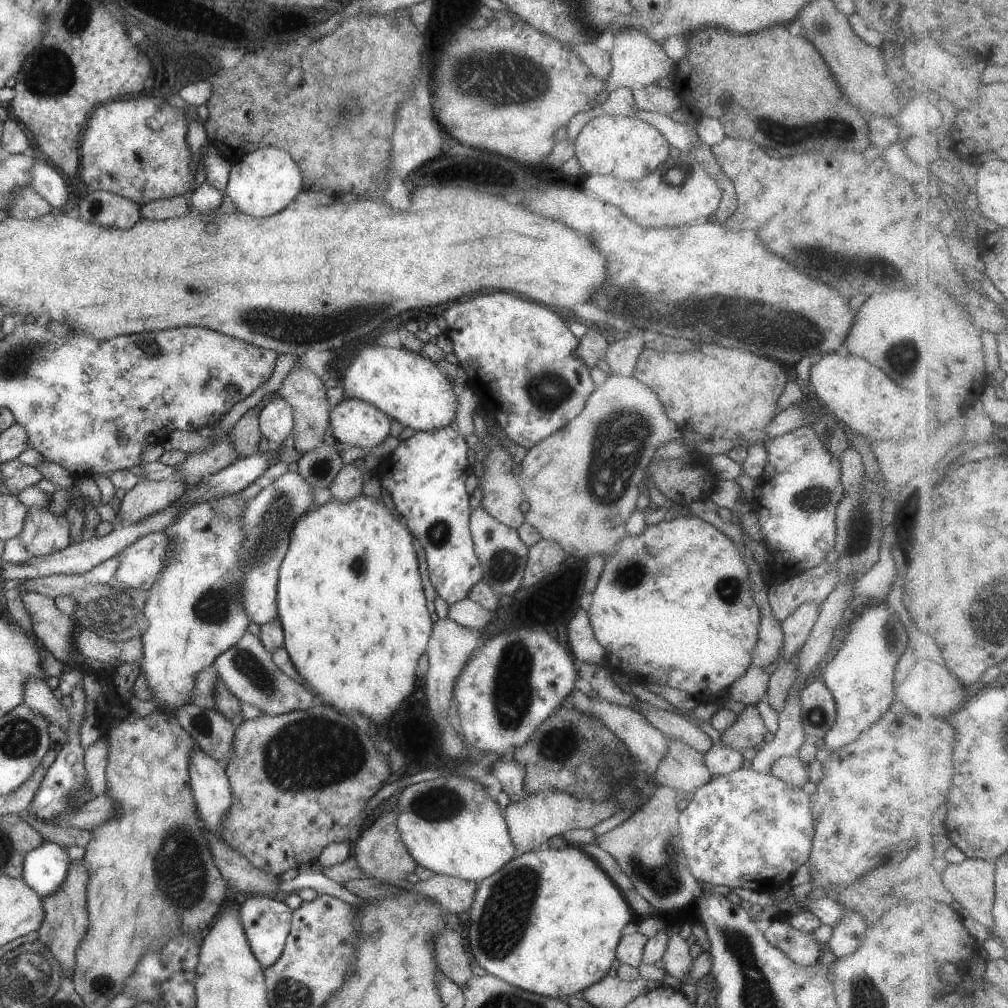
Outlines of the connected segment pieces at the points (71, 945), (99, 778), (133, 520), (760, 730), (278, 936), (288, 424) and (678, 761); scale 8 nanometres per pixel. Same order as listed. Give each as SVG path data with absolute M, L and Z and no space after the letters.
M71 860L68 866L68 874L62 886L54 890L52 894L42 897L42 904L46 916L42 920L42 926L37 930L40 934L39 939L46 944L56 956L56 960L62 966L62 979L72 977L76 966L76 950L82 944L82 940L88 934L90 926L89 914L87 909L87 886L89 874L83 860Z
M104 736L98 738L92 746L84 749L86 784L92 794L102 794L107 787L106 765L108 764L108 746Z
M140 479L123 497L117 510L120 526L138 524L148 516L165 510L184 494L186 486L179 479L146 480Z
M746 705L736 718L736 722L728 730L724 730L720 738L726 746L744 752L750 748L758 749L763 743L766 732L767 728L756 705Z
M253 895L241 904L239 910L242 926L256 960L262 963L262 968L276 964L276 960L282 956L291 929L293 910L286 903L264 895Z
M282 397L263 404L259 414L261 435L272 447L282 446L290 439L294 428L293 410Z
M669 739L668 752L654 774L657 783L680 790L682 796L694 792L711 779L704 755L682 740Z

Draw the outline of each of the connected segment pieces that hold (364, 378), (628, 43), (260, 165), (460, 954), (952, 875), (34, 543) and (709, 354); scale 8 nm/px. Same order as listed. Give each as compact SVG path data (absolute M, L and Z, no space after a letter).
M368 346L353 357L339 384L343 385L345 397L366 400L405 428L434 432L453 425L458 398L447 374L433 360L424 357L404 347Z
M623 27L620 32L613 32L613 48L610 53L612 70L605 81L604 90L614 92L618 87L648 86L657 84L674 73L676 62L666 55L660 43L650 38L644 30L635 27Z
M276 146L256 148L231 163L225 194L238 212L256 217L268 217L280 212L303 190L303 176L286 150Z
M452 926L444 927L434 938L434 960L438 971L450 978L456 986L463 987L474 976L470 952L462 944L462 937Z
M969 858L962 864L951 864L944 880L951 898L958 900L964 910L993 933L996 928L997 863Z
M30 506L18 536L31 555L46 556L70 544L70 522L65 515L52 514L48 507Z
M700 344L686 352L656 352L650 348L644 348L638 356L638 362L633 377L646 384L652 392L655 392L664 406L668 420L676 424L676 428L683 432L700 432L705 438L718 437L735 439L741 436L743 439L755 438L758 442L764 442L763 433L776 416L778 398L784 392L788 376L786 367L763 356L756 356L748 351L728 350L716 344Z

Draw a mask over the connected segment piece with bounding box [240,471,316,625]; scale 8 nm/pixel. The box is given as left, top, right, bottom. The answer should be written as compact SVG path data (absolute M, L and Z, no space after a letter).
M286 471L247 502L248 506L242 514L246 540L242 542L240 554L240 568L244 572L244 596L240 606L244 606L248 622L262 625L279 618L276 598L280 565L288 550L294 524L316 506L313 492L313 487L300 473Z

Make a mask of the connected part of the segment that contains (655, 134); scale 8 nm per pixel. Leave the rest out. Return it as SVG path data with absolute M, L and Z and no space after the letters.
M604 115L592 118L580 130L575 155L587 175L612 175L625 181L640 180L668 160L671 144L648 122L624 115Z

